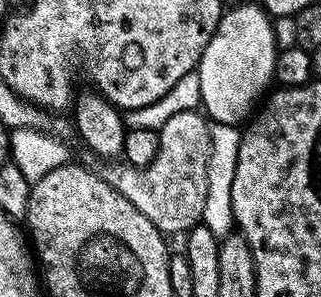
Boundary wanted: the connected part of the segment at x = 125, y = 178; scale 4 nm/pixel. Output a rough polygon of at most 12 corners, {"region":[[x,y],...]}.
{"region":[[178,113],[148,167],[102,174],[165,236],[206,209],[209,120]]}

